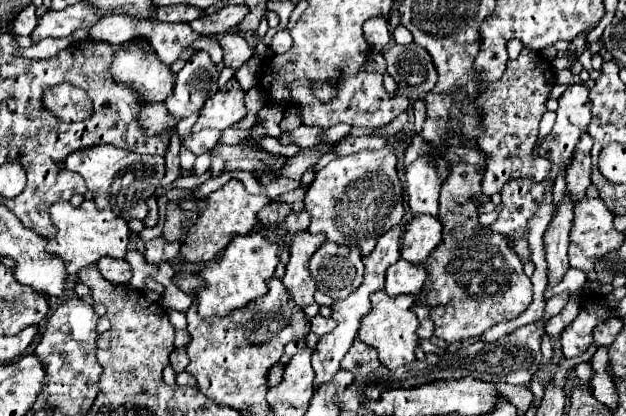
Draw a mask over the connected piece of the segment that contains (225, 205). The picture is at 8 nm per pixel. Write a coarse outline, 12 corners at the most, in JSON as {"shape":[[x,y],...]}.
{"shape":[[231,178],[211,192],[181,244],[187,262],[211,262],[259,226],[265,194]]}

